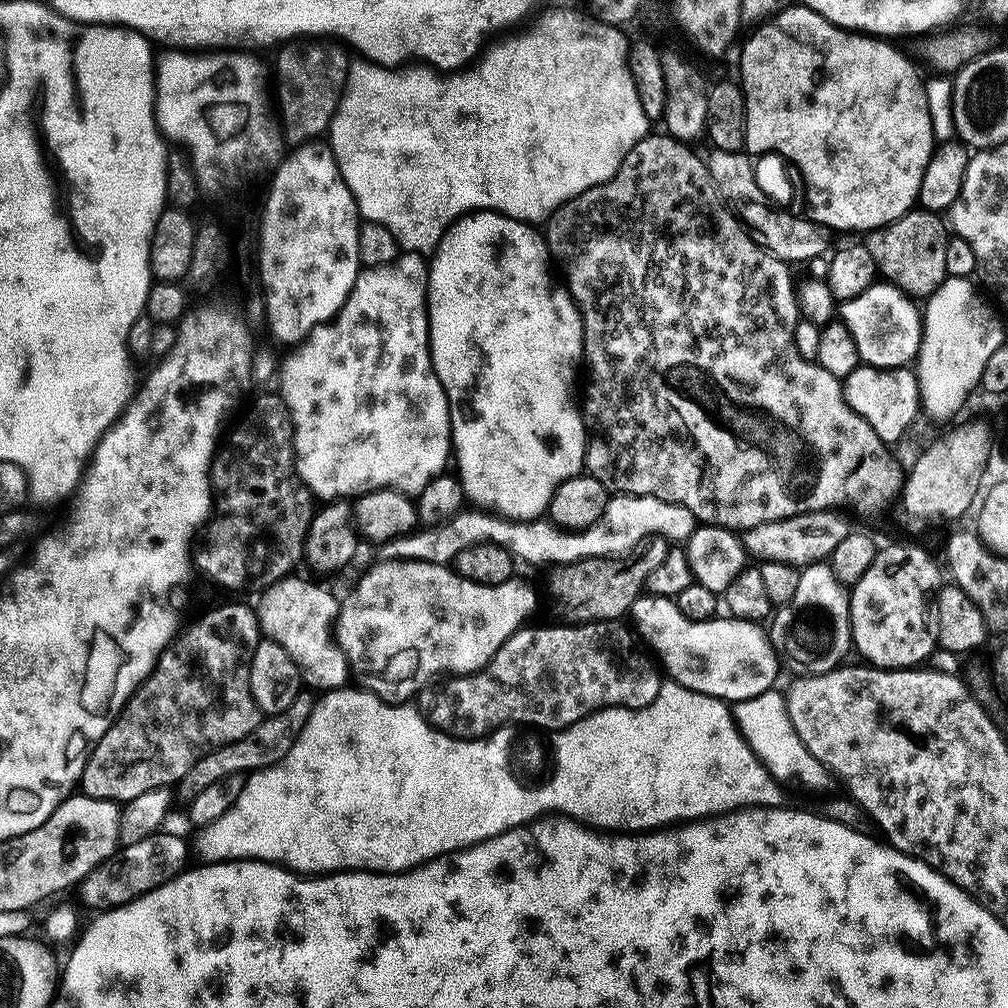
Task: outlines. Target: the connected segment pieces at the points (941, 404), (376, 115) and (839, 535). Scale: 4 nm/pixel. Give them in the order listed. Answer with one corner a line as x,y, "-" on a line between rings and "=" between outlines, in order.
947,277
938,286
938,290
927,297
922,308
923,332
921,334
918,359
914,364
916,379
920,386
920,402
923,411
932,416
952,416
964,404
964,399
979,385
982,370
986,368
986,361
998,346
1005,343
1004,328
996,317
997,309
991,303
987,304
976,293
971,279
=
556,8
546,13
529,32
512,36
492,49
489,47
475,63
463,70
452,70
445,74
431,66
385,66
363,58
353,59
348,65
344,92
328,126
326,140
350,194
356,199
357,212
364,220
373,220
386,226
404,252
431,254
440,245
450,225
470,212
500,212
503,216
536,226
539,220
540,223
547,221
553,212
578,194
606,182
615,174
618,166
622,166
622,158
626,158
636,143
650,132
650,121
642,110
636,83
628,69
630,40
620,32
623,31
617,25
603,24
595,15
587,16
572,8
=
836,510
807,512
785,520
766,522
756,528
745,528
742,532
745,553
749,557
757,556
757,561
760,562
793,566
807,566
827,561
834,546
838,546
838,542
842,542
842,538
846,538
850,531
850,525
840,515
841,513

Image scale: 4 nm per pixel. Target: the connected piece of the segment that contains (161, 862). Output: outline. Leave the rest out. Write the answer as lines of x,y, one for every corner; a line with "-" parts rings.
157,830
152,835
142,838
142,842
123,845
115,856
90,870
90,874
86,874
86,878
78,885
81,902
88,908
96,908
92,910
122,908
185,871
189,863
188,852
190,856
189,841
187,844
182,837
164,831

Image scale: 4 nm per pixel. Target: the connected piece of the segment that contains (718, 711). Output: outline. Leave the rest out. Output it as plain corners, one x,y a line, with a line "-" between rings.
669,678
661,683
658,694
654,698
654,702
650,702
646,706
642,706
641,708
604,708
602,711
592,712
586,719
579,720
570,725
570,727
566,729
566,736
568,736
568,752
562,753
561,756
557,758
556,773
554,773
541,788
523,788
523,786
516,781
517,773
510,763
510,754
508,758
508,747
512,744
511,736
513,729
511,727
505,726
497,728
495,732
478,740
460,740
457,736
448,736
445,732
439,732
439,730
428,722
427,715
425,715
421,709
419,712
418,709
411,708
413,706
411,703
389,702
383,700
381,696
376,696
373,692
369,692
359,686
333,688
325,691
321,696
324,697
322,697
321,700
319,697
319,699
313,703
310,718
306,722
306,726
302,726
302,730
296,734
294,746
290,746
286,758
282,758
274,766
262,768
258,772
251,773
251,775
245,779
244,785
242,786
242,794
238,794
238,798
230,806
230,810
226,810
226,814
222,814
222,818
218,818
210,824
203,825
203,827
197,831
200,833
196,836
196,844
194,840
194,852
195,855
197,852
197,854
201,856
201,861
209,864
223,864
226,860
266,860
269,864
279,864
297,874
331,874
334,872
408,872
410,869
416,868
420,864
430,862
434,858
445,856
451,852
459,852
462,848
469,848
472,844
494,838
498,834
502,834
511,828
521,827
537,818
543,817
545,814
563,814
573,820
579,820
581,824
593,830
607,830
612,834
643,834
649,830
663,829
665,826
676,826
681,822
699,822
705,818
719,816
725,812
735,812
738,808
774,808
785,803
784,796
780,793
781,785
770,773
768,773
767,768
764,767
764,763
762,763
750,750
750,746
744,740
744,735
742,735
739,728
736,727
736,722
732,718
729,705
718,697
707,696
704,693
696,693
694,690
687,689
686,686
676,684
675,681

